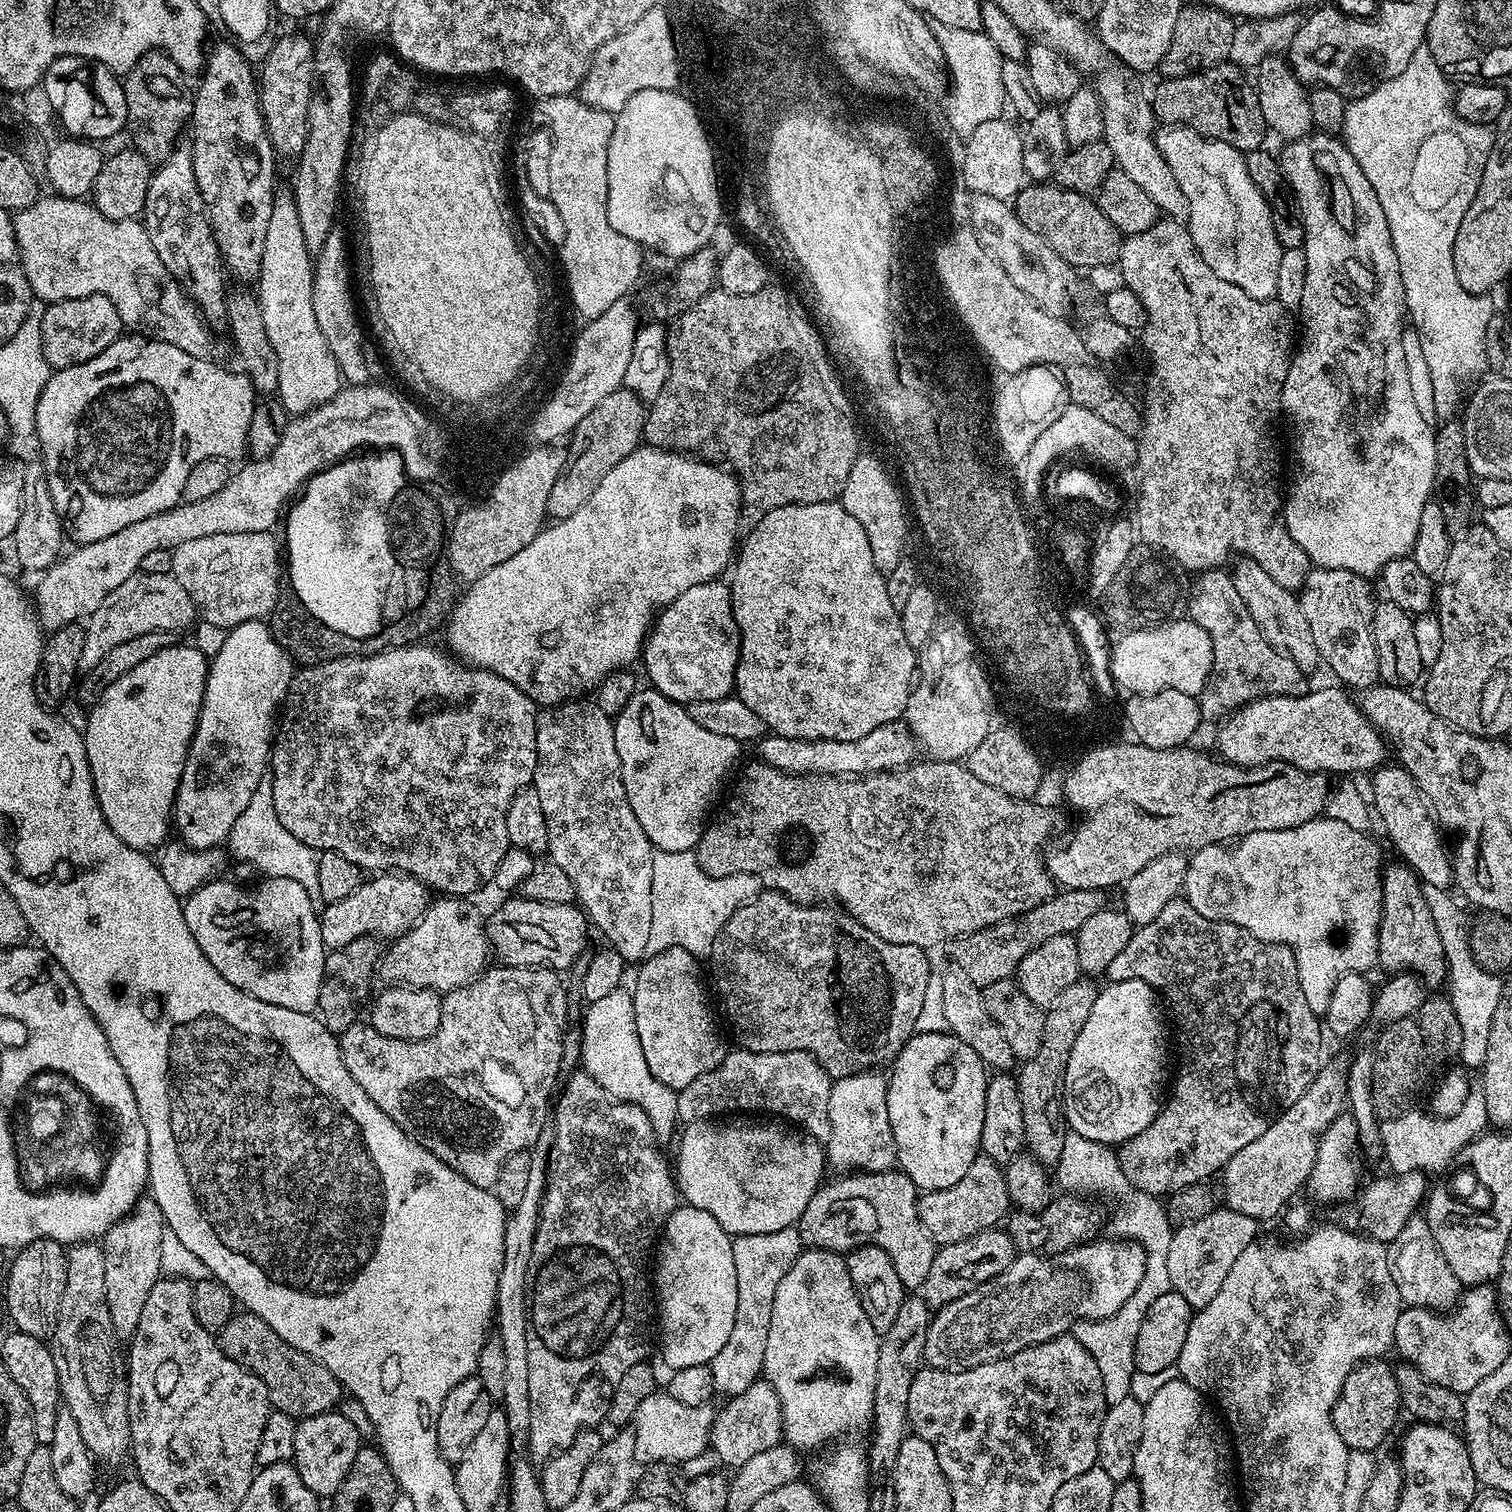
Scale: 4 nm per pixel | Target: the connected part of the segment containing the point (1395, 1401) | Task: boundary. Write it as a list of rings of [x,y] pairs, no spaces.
[[[1377,1358],[1359,1364],[1358,1367],[1352,1369],[1339,1392],[1339,1397],[1332,1411],[1332,1421],[1334,1422],[1334,1428],[1338,1431],[1338,1436],[1342,1438],[1350,1450],[1375,1453],[1377,1451],[1376,1447],[1391,1434],[1396,1419],[1402,1416],[1396,1374],[1393,1365],[1391,1363],[1388,1365],[1386,1361],[1387,1359]]]

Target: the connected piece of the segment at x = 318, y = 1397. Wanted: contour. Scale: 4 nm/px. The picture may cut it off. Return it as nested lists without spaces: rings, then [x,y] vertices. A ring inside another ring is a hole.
[[[237,1311],[218,1333],[218,1343],[226,1358],[238,1362],[264,1383],[269,1405],[277,1412],[290,1414],[297,1422],[314,1414],[331,1412],[341,1403],[342,1389],[338,1378],[317,1360],[278,1338],[278,1334],[252,1312]]]

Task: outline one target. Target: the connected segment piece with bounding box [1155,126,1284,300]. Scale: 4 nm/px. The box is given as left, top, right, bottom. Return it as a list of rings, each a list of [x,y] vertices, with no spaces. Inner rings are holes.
[[[1164,126],[1155,133],[1157,149],[1170,166],[1189,202],[1186,227],[1200,256],[1226,282],[1246,290],[1250,298],[1270,300],[1278,286],[1278,262],[1284,249],[1274,234],[1268,200],[1246,174],[1245,153],[1183,126]]]

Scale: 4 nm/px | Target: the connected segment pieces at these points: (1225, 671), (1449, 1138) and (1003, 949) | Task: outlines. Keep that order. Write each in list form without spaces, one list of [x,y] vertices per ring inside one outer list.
[[[1209,570],[1199,573],[1191,581],[1188,589],[1187,615],[1202,630],[1210,634],[1210,646],[1212,647],[1212,669],[1208,675],[1208,681],[1199,694],[1200,714],[1205,721],[1227,718],[1236,709],[1244,704],[1249,704],[1255,700],[1260,700],[1263,696],[1303,696],[1309,691],[1309,677],[1286,654],[1278,654],[1270,642],[1262,638],[1254,618],[1250,618],[1250,610],[1246,610],[1246,602],[1242,602],[1242,597],[1238,594],[1238,589],[1234,587],[1231,575],[1224,570]]]
[[[1478,1088],[1469,1089],[1469,1092],[1462,1102],[1459,1110],[1450,1116],[1434,1116],[1429,1113],[1418,1112],[1412,1108],[1407,1112],[1398,1115],[1393,1119],[1383,1120],[1380,1123],[1380,1141],[1383,1142],[1384,1160],[1387,1161],[1389,1168],[1395,1175],[1410,1172],[1430,1172],[1430,1170],[1444,1169],[1449,1165],[1451,1158],[1461,1151],[1470,1141],[1481,1135],[1488,1126],[1488,1115],[1486,1114],[1486,1102],[1482,1097],[1482,1092]]]
[[[1065,888],[1057,891],[1049,900],[1034,906],[1034,910],[1026,910],[1021,916],[1014,916],[1000,924],[992,924],[989,928],[972,932],[969,936],[957,936],[950,944],[951,963],[981,990],[994,982],[1015,977],[1016,968],[1022,958],[1030,954],[1030,950],[1042,946],[1042,942],[1050,942],[1050,938],[1075,934],[1088,919],[1106,906],[1104,896],[1105,893],[1098,888]]]

